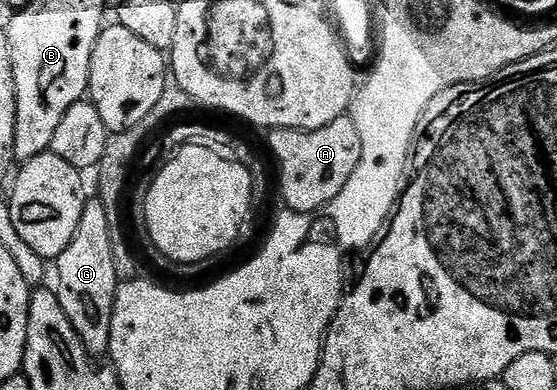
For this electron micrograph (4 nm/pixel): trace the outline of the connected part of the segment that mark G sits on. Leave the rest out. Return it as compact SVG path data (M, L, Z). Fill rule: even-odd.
M98 199L88 200L83 206L81 223L65 251L60 257L54 258L55 273L59 276L57 292L59 302L69 315L69 323L73 323L73 331L81 339L81 343L86 347L92 358L99 359L99 356L106 354L111 348L111 316L115 306L115 296L121 284L115 264L113 263L113 239L111 238L111 228L109 227L109 215L105 215L105 207Z

